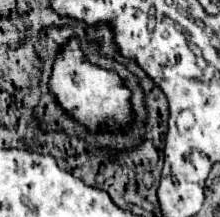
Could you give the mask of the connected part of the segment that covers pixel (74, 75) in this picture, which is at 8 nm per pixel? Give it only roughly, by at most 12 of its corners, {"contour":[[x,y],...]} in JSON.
{"contour":[[59,53],[51,91],[91,131],[131,121],[129,89],[83,59]]}

